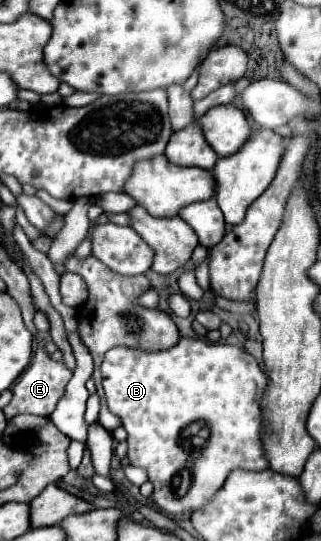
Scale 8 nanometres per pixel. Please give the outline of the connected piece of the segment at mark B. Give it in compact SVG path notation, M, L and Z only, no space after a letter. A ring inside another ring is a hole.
M181 338L173 348L159 352L143 352L137 348L111 348L101 364L103 388L109 410L121 418L127 430L129 452L127 458L133 466L141 466L149 472L153 484L151 502L157 510L167 514L191 514L211 502L215 492L225 484L231 470L265 470L267 460L261 448L261 406L263 388L267 386L267 376L259 368L257 360L239 346L213 344L203 338ZM193 422L203 422L209 428L209 436L203 442L187 442L191 436L183 438L183 430Z

